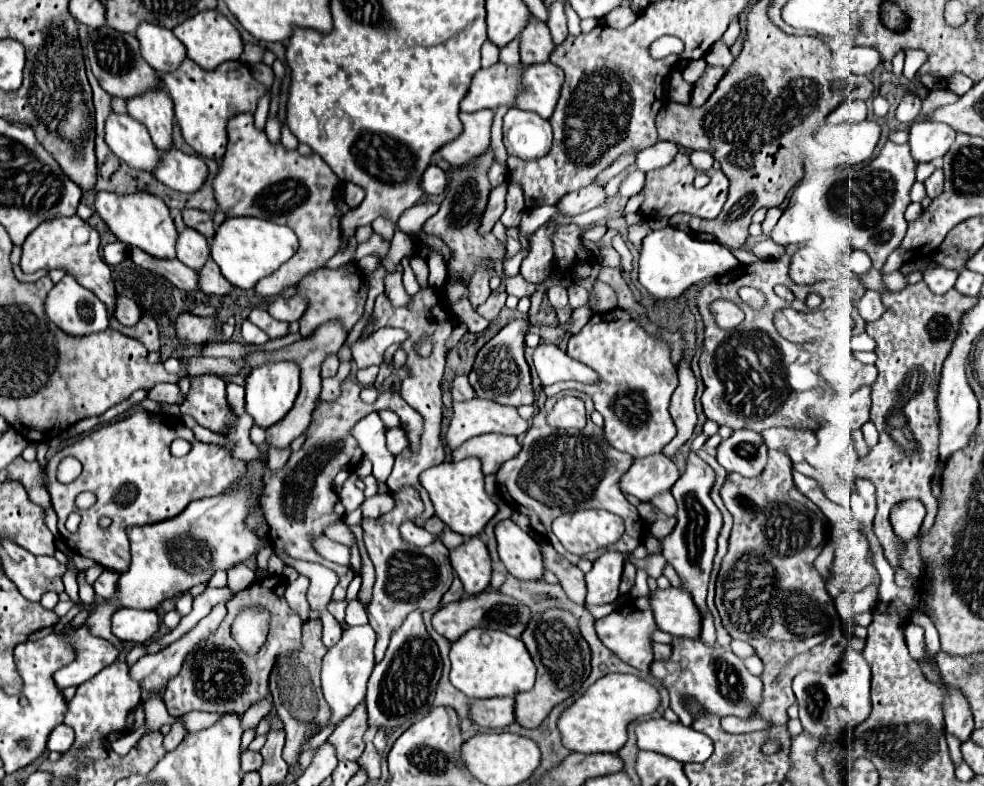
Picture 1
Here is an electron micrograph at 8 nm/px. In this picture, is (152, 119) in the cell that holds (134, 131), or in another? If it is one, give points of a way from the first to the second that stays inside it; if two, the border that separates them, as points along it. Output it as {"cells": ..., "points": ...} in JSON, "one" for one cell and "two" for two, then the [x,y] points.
{"cells":"two","points":[[128,114],[146,126],[154,146],[161,151]]}

